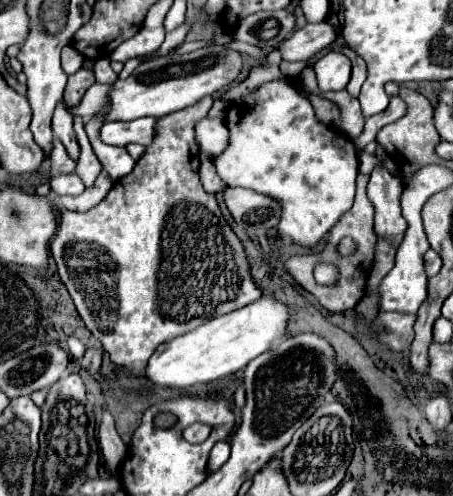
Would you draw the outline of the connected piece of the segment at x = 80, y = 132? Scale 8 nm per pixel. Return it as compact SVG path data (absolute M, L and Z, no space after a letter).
M75 118L75 132L77 132L77 138L79 138L79 146L81 146L81 156L77 160L75 172L81 176L85 186L91 186L95 182L97 174L101 172L101 164L97 162L97 158L95 158L95 154L91 150L91 144L89 144L89 138L87 138L83 126L85 126L83 120Z

